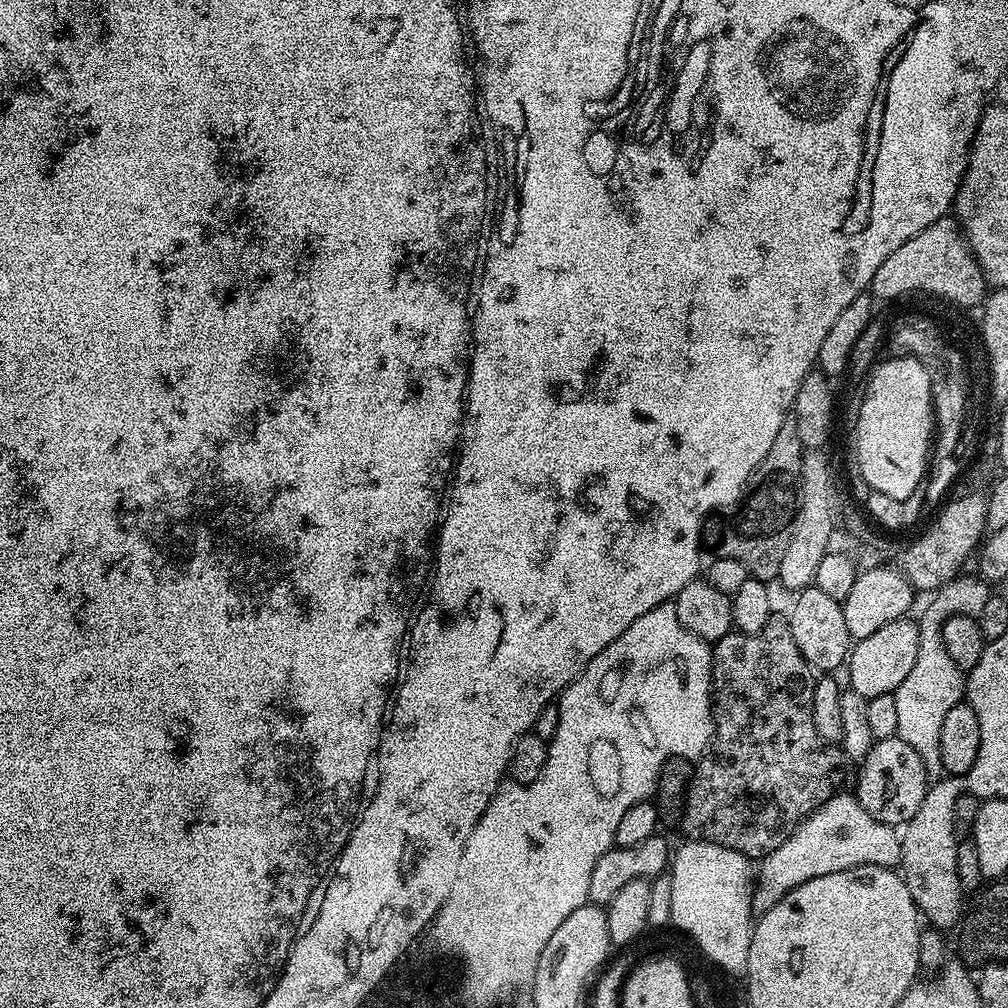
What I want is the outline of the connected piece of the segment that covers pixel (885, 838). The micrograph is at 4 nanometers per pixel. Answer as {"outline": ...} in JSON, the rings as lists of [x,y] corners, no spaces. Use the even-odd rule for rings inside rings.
{"outline":[[[835,793],[830,799],[804,819],[796,829],[778,846],[778,850],[770,850],[759,861],[760,873],[755,873],[752,888],[752,911],[759,914],[770,910],[770,906],[778,906],[790,890],[802,886],[802,882],[810,882],[810,878],[821,877],[822,874],[837,873],[838,870],[852,869],[858,865],[882,865],[897,867],[901,858],[900,836],[893,825],[878,822],[855,798],[853,793]]]}

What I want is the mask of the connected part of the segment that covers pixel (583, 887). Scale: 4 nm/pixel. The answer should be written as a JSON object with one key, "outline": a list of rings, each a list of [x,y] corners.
{"outline":[[[669,602],[654,606],[654,610],[650,610],[646,614],[642,614],[642,618],[638,618],[632,625],[623,632],[614,642],[610,642],[610,646],[606,646],[606,650],[602,650],[602,654],[598,654],[591,660],[590,663],[582,670],[582,674],[573,684],[568,685],[558,697],[560,705],[560,713],[558,714],[558,730],[554,730],[554,738],[548,741],[548,757],[546,758],[546,766],[542,770],[542,774],[532,784],[513,784],[511,782],[501,783],[496,789],[496,793],[492,795],[492,800],[486,806],[486,810],[482,814],[482,818],[478,818],[478,822],[474,826],[474,830],[470,834],[470,838],[466,842],[466,850],[462,854],[462,866],[458,866],[458,878],[454,878],[454,887],[456,892],[452,892],[453,901],[449,904],[442,902],[442,906],[437,908],[436,916],[432,919],[431,926],[434,928],[434,943],[440,944],[441,950],[444,952],[456,952],[456,957],[463,957],[466,968],[460,973],[460,992],[464,999],[471,1001],[488,1000],[493,1006],[499,1005],[500,1000],[504,1000],[511,994],[515,988],[525,987],[526,982],[531,981],[534,970],[538,966],[538,958],[542,954],[542,950],[546,946],[546,942],[550,942],[550,937],[554,935],[554,930],[558,930],[558,926],[562,926],[562,922],[566,922],[566,918],[570,918],[570,914],[574,914],[574,910],[578,910],[578,906],[589,903],[588,895],[590,894],[590,874],[594,871],[594,862],[598,862],[598,858],[602,858],[602,854],[606,854],[613,848],[616,843],[616,831],[618,830],[618,822],[622,818],[622,814],[626,814],[626,810],[630,810],[630,806],[634,806],[643,800],[652,800],[654,793],[657,791],[657,780],[659,771],[666,758],[674,755],[681,755],[684,758],[695,761],[697,758],[704,755],[706,749],[711,745],[714,735],[712,726],[712,649],[709,641],[698,638],[694,634],[690,634],[690,630],[686,630],[682,626],[682,622],[678,622],[676,617],[676,605]]]}

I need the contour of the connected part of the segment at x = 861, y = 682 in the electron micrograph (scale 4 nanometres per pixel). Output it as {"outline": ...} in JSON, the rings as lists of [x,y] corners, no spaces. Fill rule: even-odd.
{"outline":[[[905,618],[886,622],[886,626],[882,626],[882,630],[874,630],[870,638],[862,638],[853,643],[846,661],[848,680],[852,683],[849,684],[851,691],[862,694],[870,701],[878,698],[878,694],[893,694],[898,686],[902,686],[906,674],[910,674],[910,669],[918,658],[920,629],[910,621],[911,619]]]}

